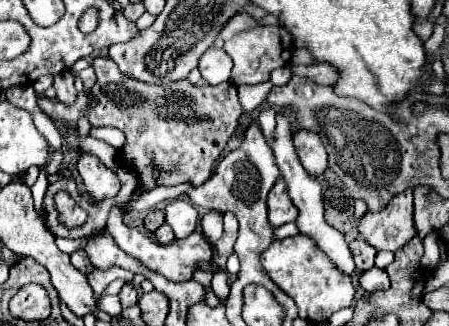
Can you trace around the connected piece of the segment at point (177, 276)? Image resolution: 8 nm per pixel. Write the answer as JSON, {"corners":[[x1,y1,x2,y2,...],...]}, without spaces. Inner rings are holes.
{"corners":[[116,209,110,211,106,229,110,231,110,235,114,237,116,245,118,245,124,253,128,253,128,255,140,259,148,269,152,269,152,271,156,271,156,273,160,273,160,275,164,275,164,277,174,282,191,280,192,273,194,273,194,263,196,263,196,261,208,261,208,259,212,259,212,245,202,237,202,233,192,233,192,235,186,237,186,239,174,239,174,241,168,243,168,245,160,245,160,243,156,243,152,237,148,237,148,235,136,231,136,229,126,227,126,225,122,223,122,217,118,215]]}

